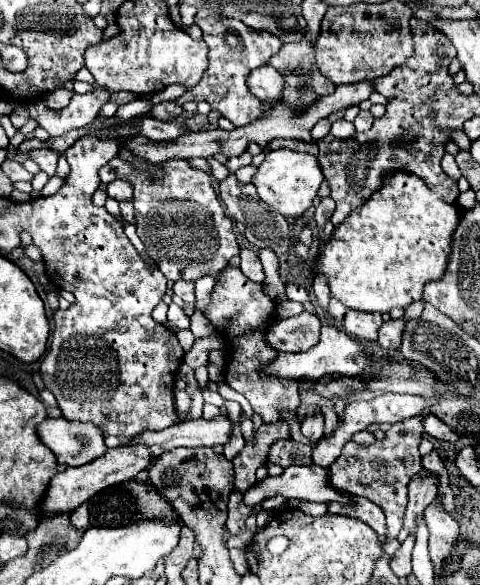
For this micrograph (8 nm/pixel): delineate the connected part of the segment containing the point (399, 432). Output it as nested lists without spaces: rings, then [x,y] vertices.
[[[409,417],[405,421],[391,425],[391,429],[385,435],[387,437],[381,443],[373,445],[357,445],[355,441],[345,443],[341,455],[335,459],[329,471],[333,487],[345,493],[365,497],[383,509],[387,517],[385,541],[393,541],[397,539],[403,527],[407,509],[407,485],[413,479],[413,475],[417,475],[423,469],[419,455],[419,443],[423,439],[423,423],[419,421],[419,417]]]

